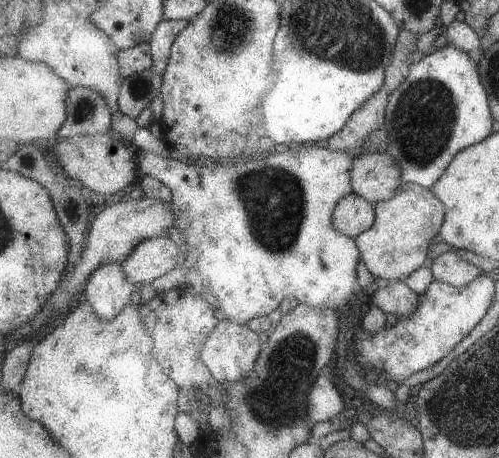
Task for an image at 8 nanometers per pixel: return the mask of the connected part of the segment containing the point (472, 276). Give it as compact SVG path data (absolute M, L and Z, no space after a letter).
M450 251L438 256L429 263L431 272L437 281L464 288L482 275L482 269L466 261L460 253Z

